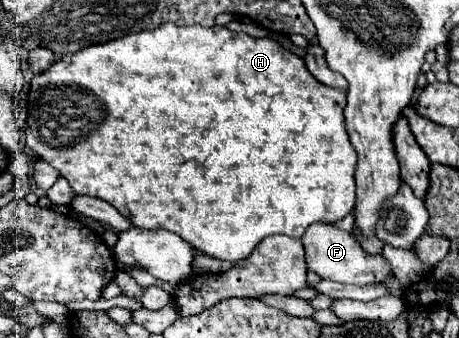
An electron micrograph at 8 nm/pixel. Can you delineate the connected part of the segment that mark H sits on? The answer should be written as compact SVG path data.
M163 23L161 27L155 27L151 31L139 31L139 33L131 33L129 37L121 37L115 41L107 41L103 45L93 45L87 49L81 49L79 53L71 53L71 55L63 55L57 57L55 63L51 67L47 67L43 73L35 75L31 79L31 87L29 87L29 95L27 95L27 125L25 125L25 139L27 139L27 147L39 155L41 159L45 159L49 165L53 165L71 185L71 189L75 193L81 195L91 195L91 197L99 197L107 203L111 203L123 217L127 217L131 221L131 225L135 227L143 227L143 229L167 229L167 231L175 231L179 233L187 243L191 243L197 251L215 257L215 259L227 259L227 261L239 261L249 257L249 253L255 249L255 245L259 241L263 241L269 235L287 235L287 237L301 237L305 233L305 229L315 223L315 221L325 221L325 223L335 223L339 219L343 219L347 213L353 211L355 207L355 163L357 163L357 153L353 149L353 145L349 143L349 135L345 131L345 119L343 119L343 109L347 103L347 93L343 89L333 89L333 87L325 87L319 81L315 81L315 77L305 69L305 61L291 53L289 49L285 49L283 45L279 45L273 39L255 39L247 33L233 33L227 27L199 27L199 25L191 25L191 27L179 27L173 23Z

